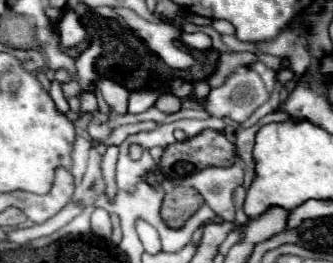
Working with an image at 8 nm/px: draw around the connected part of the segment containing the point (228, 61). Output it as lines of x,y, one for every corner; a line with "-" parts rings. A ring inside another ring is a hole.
227,51
221,55
217,71
211,75
209,85
211,87
221,87
221,83
225,83
225,79
237,69
237,67
251,67
257,61
255,53
235,53
235,51

